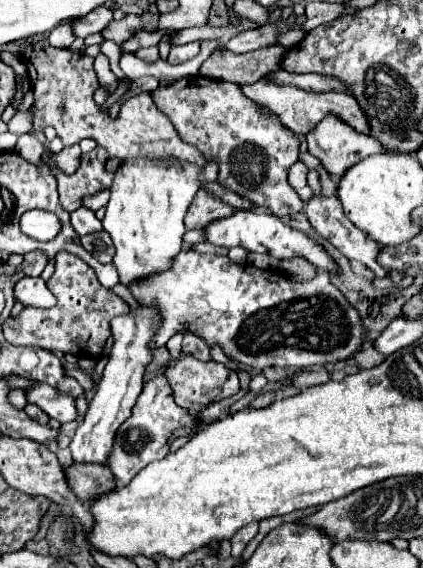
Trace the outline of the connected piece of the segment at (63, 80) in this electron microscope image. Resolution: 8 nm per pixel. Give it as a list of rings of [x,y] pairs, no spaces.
[[[48,39],[36,41],[24,47],[22,61],[30,75],[34,103],[30,107],[32,113],[32,129],[30,135],[44,131],[46,127],[54,127],[56,135],[62,139],[64,147],[80,143],[84,137],[94,139],[100,147],[108,151],[110,157],[166,157],[174,155],[184,161],[192,161],[196,165],[206,165],[206,159],[192,145],[184,143],[174,131],[168,117],[154,105],[150,93],[138,93],[126,99],[120,105],[118,117],[110,117],[110,109],[96,105],[92,99],[98,89],[98,77],[92,67],[94,59],[86,53],[74,53],[70,49],[58,49],[48,43]]]

